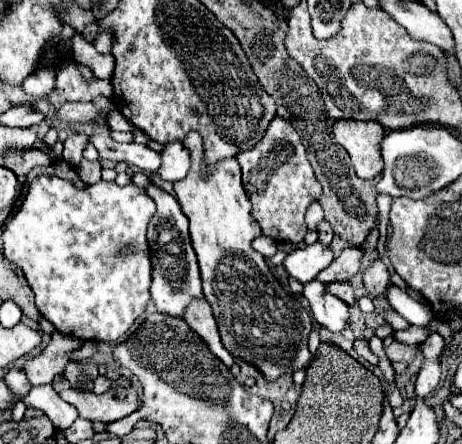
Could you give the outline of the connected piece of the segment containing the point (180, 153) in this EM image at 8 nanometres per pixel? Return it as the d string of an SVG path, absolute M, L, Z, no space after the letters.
M167 143L161 151L161 167L159 175L165 181L179 181L189 171L189 151L183 143Z

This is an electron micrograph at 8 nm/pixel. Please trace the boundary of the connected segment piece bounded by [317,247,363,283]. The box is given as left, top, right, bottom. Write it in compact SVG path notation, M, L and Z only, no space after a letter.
M347 247L339 257L333 259L333 263L319 273L321 283L331 283L331 281L349 281L359 269L361 269L361 259L363 253L359 247Z

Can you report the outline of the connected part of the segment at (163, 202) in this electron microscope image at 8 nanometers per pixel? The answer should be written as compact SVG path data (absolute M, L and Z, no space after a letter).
M149 185L147 193L157 203L157 213L151 219L149 229L147 229L147 241L149 241L149 249L151 249L151 263L153 263L151 299L157 307L157 311L171 315L171 317L183 317L183 309L187 305L191 305L191 301L203 299L197 255L195 255L195 251L191 247L191 239L189 239L189 221L173 195L165 193L163 189L159 189L155 185Z

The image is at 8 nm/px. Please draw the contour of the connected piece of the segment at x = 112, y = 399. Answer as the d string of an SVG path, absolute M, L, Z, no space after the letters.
M65 389L59 395L63 401L77 407L79 417L89 421L101 421L101 423L113 423L131 415L139 403L139 397L135 393L113 391L113 389L101 395L95 395L91 391Z

